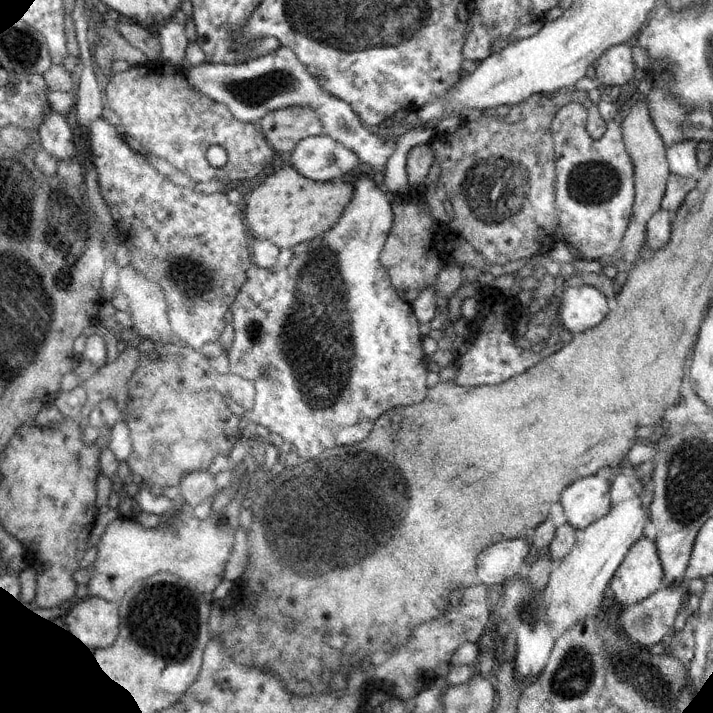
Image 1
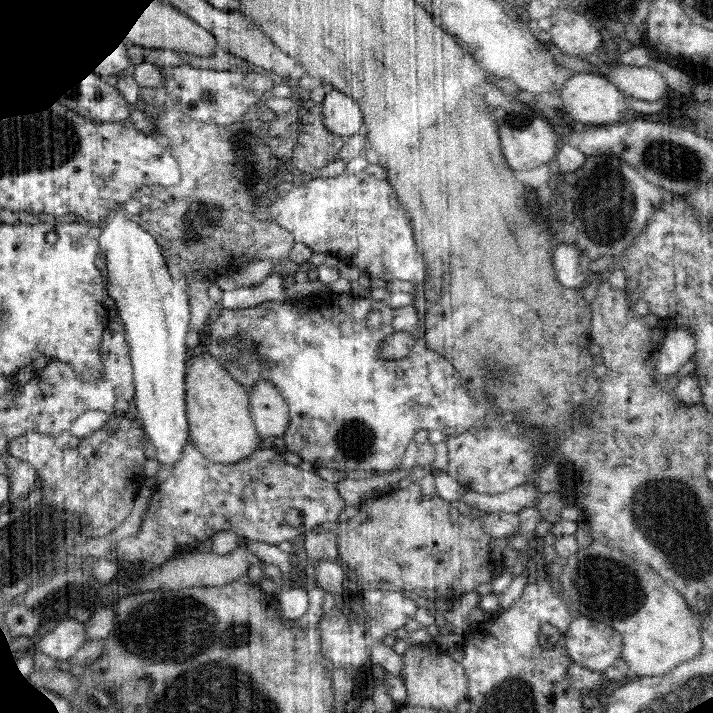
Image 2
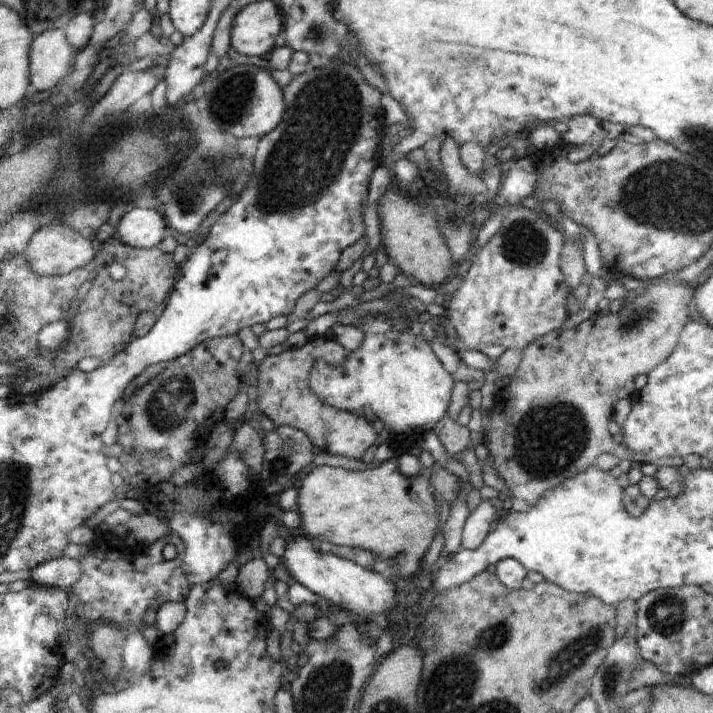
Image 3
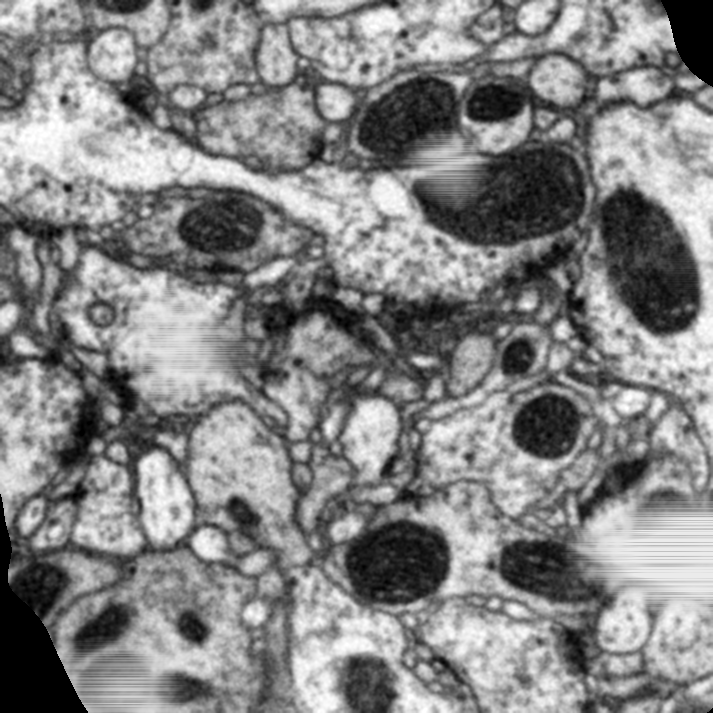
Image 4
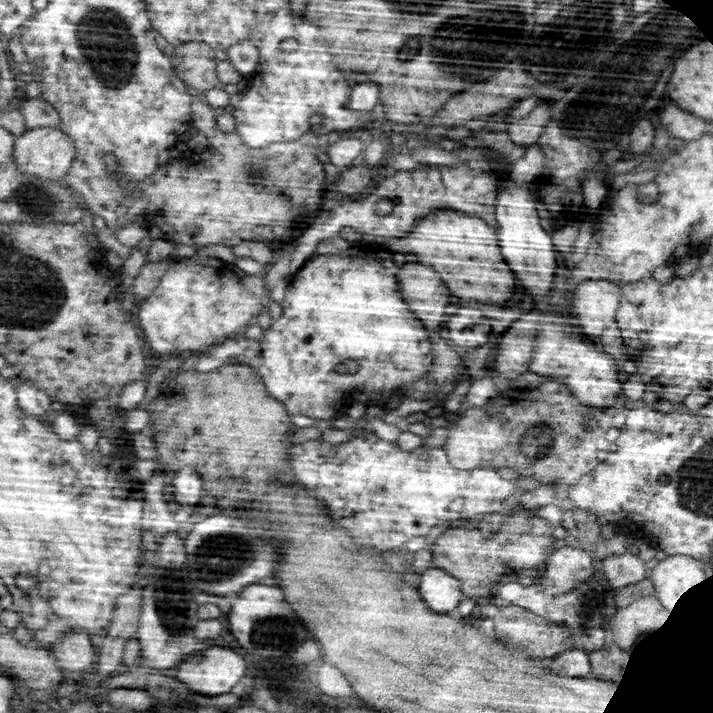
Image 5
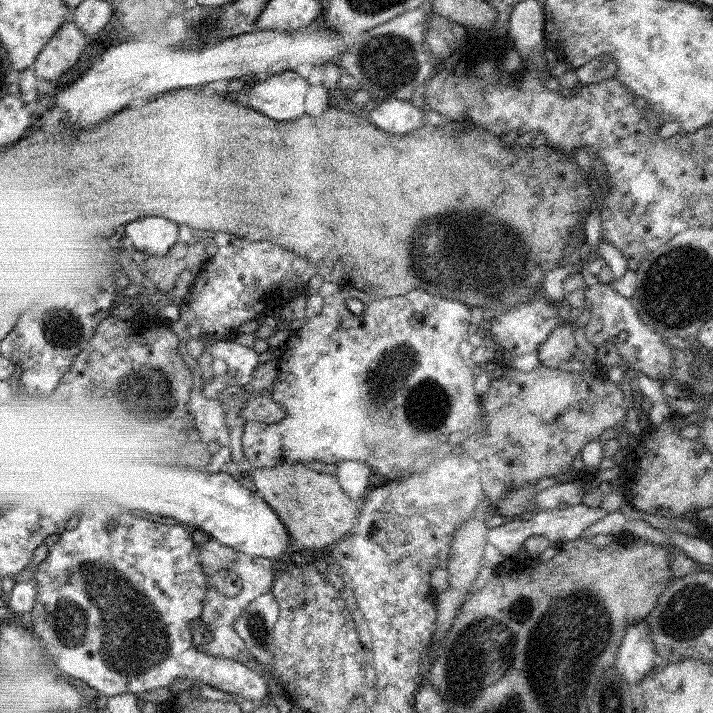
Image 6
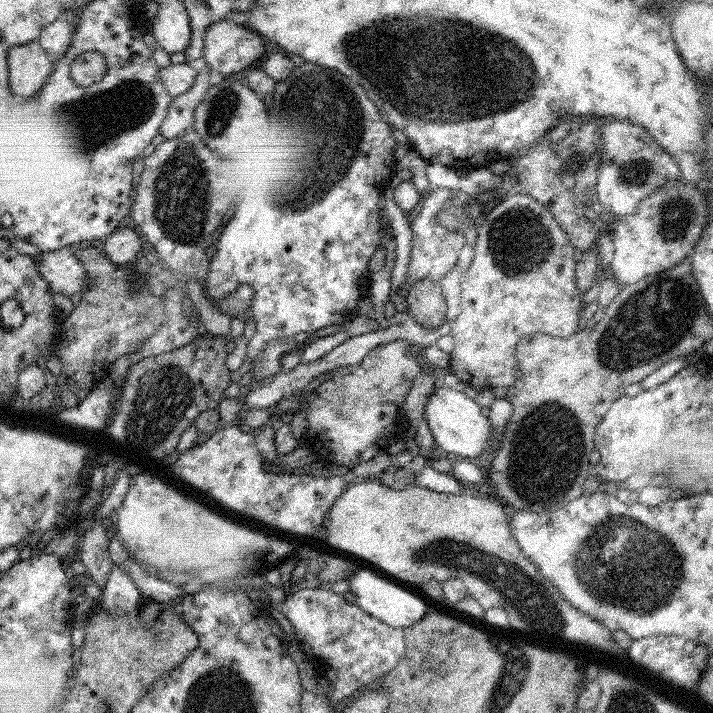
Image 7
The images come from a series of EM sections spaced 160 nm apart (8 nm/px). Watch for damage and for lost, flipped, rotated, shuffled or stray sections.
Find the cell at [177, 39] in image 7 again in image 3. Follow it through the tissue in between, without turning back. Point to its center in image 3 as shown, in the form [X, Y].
[189, 8]

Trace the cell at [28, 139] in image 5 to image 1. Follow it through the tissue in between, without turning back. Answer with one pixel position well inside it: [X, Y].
[94, 623]

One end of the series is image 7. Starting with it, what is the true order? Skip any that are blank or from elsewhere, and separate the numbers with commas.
7, 4, 3, 5, 2, 6, 1

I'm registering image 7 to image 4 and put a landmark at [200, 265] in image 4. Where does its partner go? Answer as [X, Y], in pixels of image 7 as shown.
[182, 456]

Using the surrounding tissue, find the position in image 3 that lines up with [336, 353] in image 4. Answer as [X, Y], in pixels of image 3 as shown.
[342, 371]

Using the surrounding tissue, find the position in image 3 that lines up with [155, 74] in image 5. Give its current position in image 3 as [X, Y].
[692, 446]

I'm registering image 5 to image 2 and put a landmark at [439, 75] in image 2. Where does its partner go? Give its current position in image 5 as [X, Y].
[354, 649]

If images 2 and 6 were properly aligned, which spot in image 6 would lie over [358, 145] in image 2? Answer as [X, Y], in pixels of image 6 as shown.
[184, 235]

